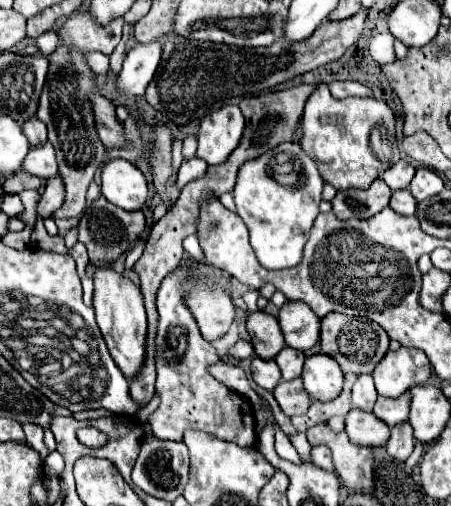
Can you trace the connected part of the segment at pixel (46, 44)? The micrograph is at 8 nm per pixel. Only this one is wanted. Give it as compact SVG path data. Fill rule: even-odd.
M46 31L44 35L40 35L40 37L36 39L36 43L38 43L38 47L40 47L40 51L42 51L44 55L50 55L50 53L54 53L54 51L60 47L60 37L58 37L58 33L54 33L54 31Z

